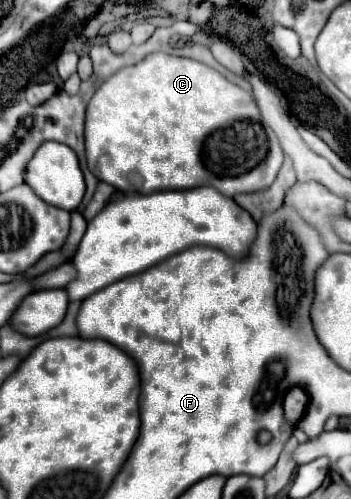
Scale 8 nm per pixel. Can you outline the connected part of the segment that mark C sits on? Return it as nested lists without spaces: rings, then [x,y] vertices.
[[[151,53],[101,83],[87,105],[85,141],[89,171],[121,193],[153,193],[209,185],[233,197],[269,187],[283,163],[281,149],[263,129],[259,109],[247,91],[199,61],[167,53]]]

